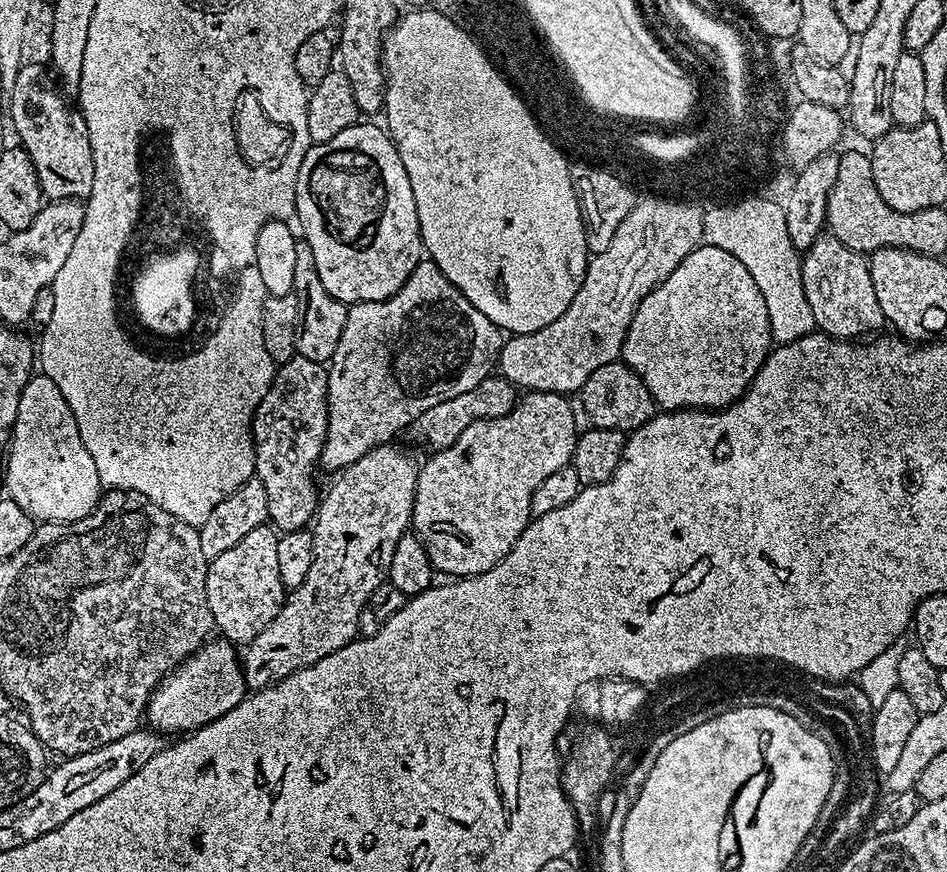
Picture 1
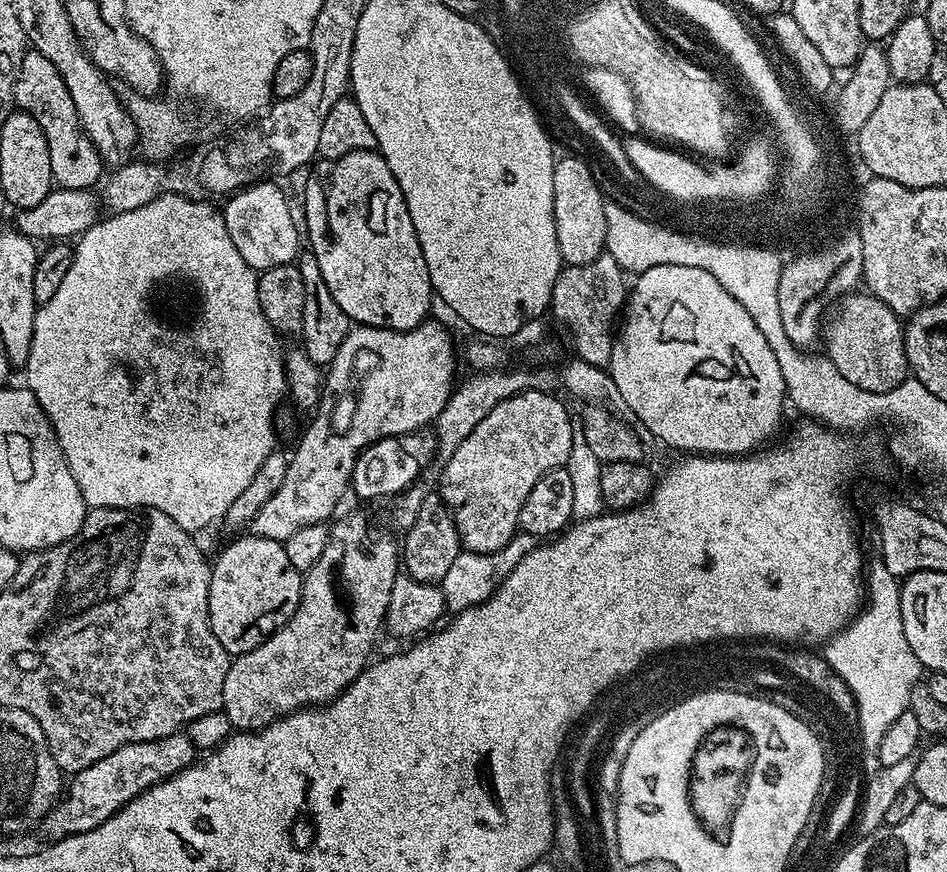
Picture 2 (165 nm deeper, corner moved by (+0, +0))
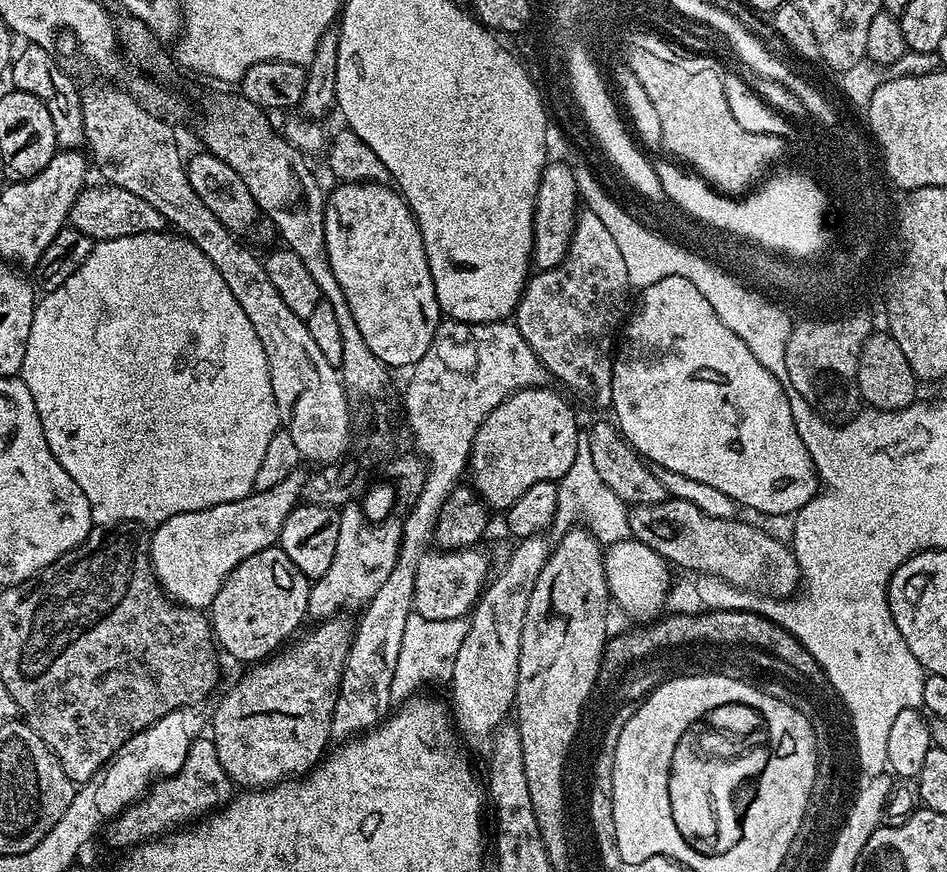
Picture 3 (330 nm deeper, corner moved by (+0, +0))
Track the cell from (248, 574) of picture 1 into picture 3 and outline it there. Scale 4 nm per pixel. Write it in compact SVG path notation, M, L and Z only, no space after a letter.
M273 546L266 550L258 550L258 554L250 554L250 558L243 560L225 578L222 582L222 590L218 590L218 594L212 603L210 623L215 643L221 649L224 647L236 660L263 662L269 659L281 647L279 644L303 620L306 620L308 616L309 587L310 581L308 577L300 573L298 566L294 566L294 562L290 562L290 558L286 558L286 554L279 546Z

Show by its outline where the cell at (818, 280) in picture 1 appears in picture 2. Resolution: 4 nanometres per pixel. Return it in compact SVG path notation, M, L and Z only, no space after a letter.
M856 290L843 297L840 309L832 321L822 328L823 351L834 362L838 374L846 382L854 382L862 390L889 392L903 380L909 379L910 369L904 349L904 324L886 302L864 290Z

